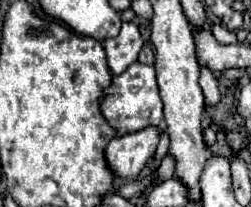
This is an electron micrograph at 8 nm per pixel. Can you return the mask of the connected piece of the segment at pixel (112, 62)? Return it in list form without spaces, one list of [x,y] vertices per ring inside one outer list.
[[[125,22],[121,26],[121,32],[115,38],[103,40],[103,46],[107,50],[109,68],[117,76],[137,60],[143,48],[143,38],[139,34],[139,28],[133,22]]]

